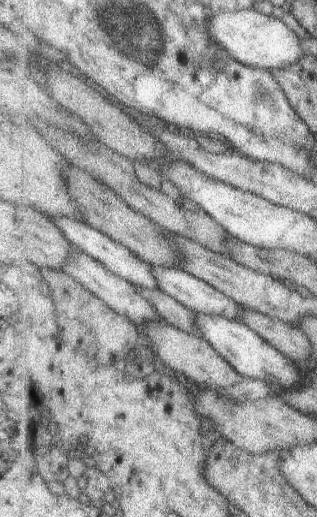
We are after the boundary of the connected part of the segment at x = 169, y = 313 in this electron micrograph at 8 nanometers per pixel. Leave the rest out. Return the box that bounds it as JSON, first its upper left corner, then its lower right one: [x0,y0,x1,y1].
[139,288,203,335]

